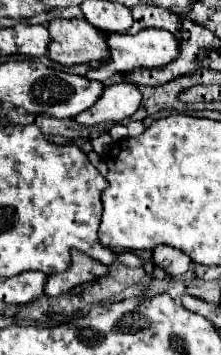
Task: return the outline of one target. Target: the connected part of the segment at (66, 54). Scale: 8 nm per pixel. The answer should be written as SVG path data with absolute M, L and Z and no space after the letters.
M53 19L47 25L51 43L47 57L61 65L77 65L107 59L105 33L85 19Z

